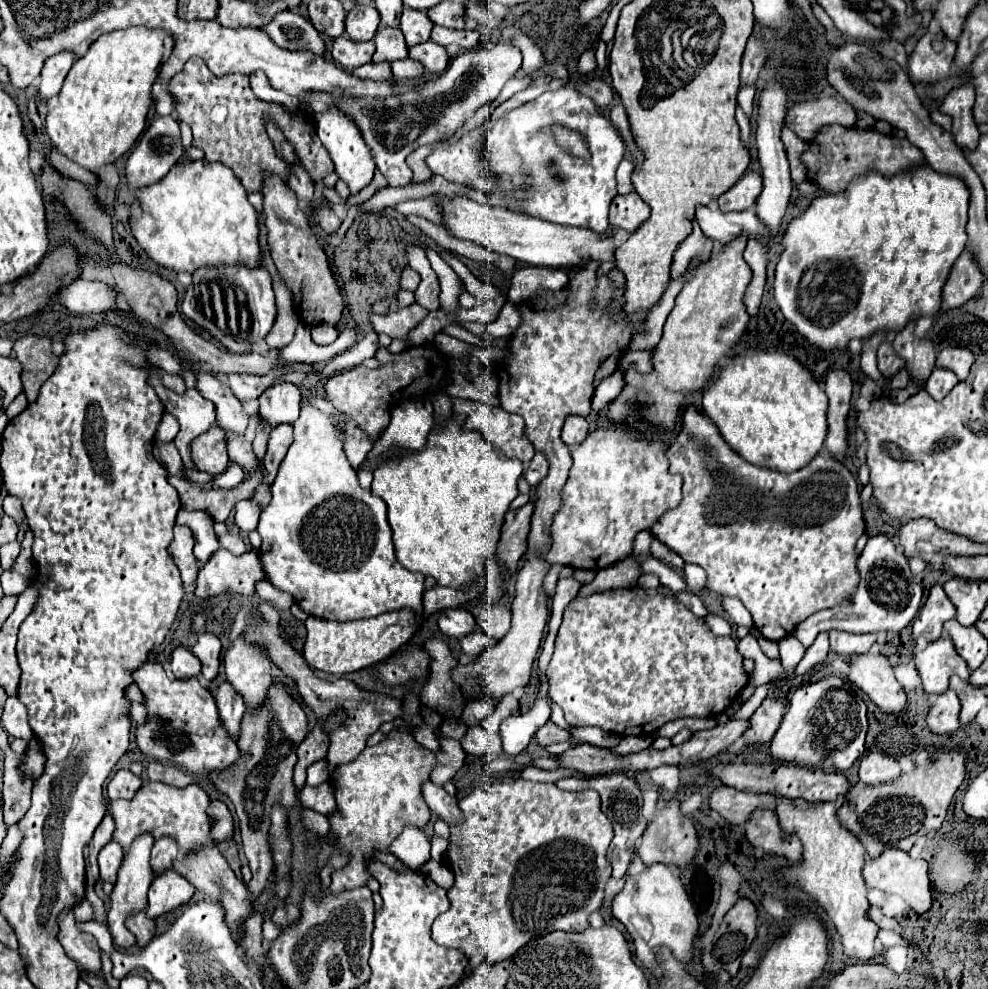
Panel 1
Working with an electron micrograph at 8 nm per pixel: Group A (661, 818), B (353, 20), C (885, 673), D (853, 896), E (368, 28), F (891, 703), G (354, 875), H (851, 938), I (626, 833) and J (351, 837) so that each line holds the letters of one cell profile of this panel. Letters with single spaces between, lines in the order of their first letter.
A
B E
C F
D H
G J
I

